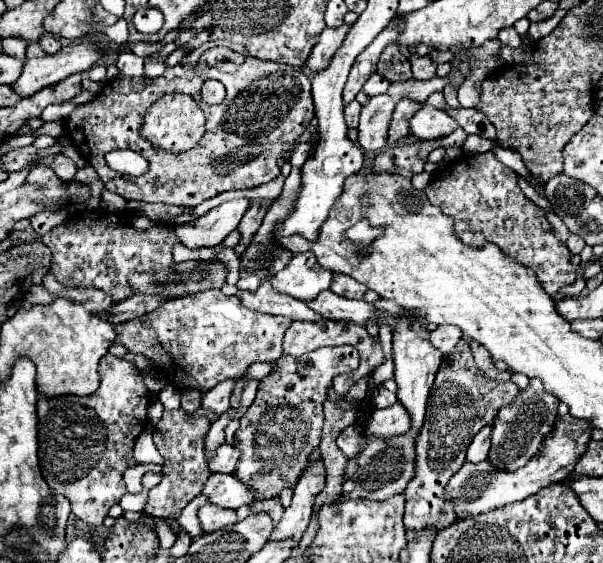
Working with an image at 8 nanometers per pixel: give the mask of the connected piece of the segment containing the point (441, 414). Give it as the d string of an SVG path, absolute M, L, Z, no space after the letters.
M460 340L456 350L444 356L428 396L424 426L416 436L416 478L404 490L404 526L408 530L408 540L416 538L416 534L426 526L442 530L456 520L454 504L446 496L448 480L452 478L452 474L456 474L456 470L462 468L468 442L472 442L472 438L494 420L496 410L500 410L500 406L506 406L506 402L512 402L518 392L518 386L510 380L496 382L484 378L474 362L466 340Z

